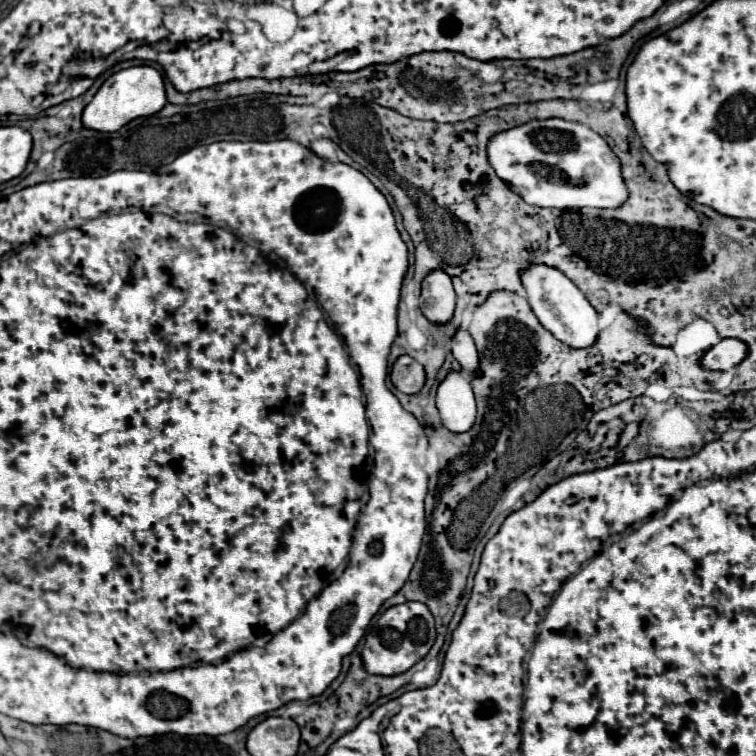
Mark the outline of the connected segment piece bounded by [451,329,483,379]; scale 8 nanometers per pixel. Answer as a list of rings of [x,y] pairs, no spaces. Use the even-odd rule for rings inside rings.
[[[465,329],[457,331],[455,337],[451,339],[451,353],[461,363],[463,373],[467,373],[471,379],[483,375],[481,369],[479,369],[479,353],[475,349],[471,335]]]

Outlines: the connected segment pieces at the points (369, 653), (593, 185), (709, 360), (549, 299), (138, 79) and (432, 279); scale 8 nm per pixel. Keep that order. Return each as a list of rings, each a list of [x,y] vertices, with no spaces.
[[[403,603],[387,609],[365,637],[361,651],[363,665],[371,675],[401,675],[421,661],[435,643],[435,623],[431,611],[423,603]]]
[[[565,119],[529,121],[495,135],[489,145],[489,163],[497,175],[517,187],[523,187],[523,201],[537,207],[555,209],[617,209],[627,197],[627,185],[621,177],[621,161],[607,141],[593,129]]]
[[[721,339],[715,347],[705,351],[705,355],[699,359],[699,363],[711,371],[729,371],[737,363],[741,363],[741,359],[745,359],[745,355],[747,355],[747,347],[743,341]]]
[[[529,267],[525,275],[521,275],[527,301],[537,315],[539,323],[551,331],[559,341],[573,349],[585,349],[591,347],[599,335],[599,321],[597,311],[591,307],[591,303],[585,299],[585,295],[577,289],[573,281],[569,281],[559,269],[553,267]]]
[[[149,65],[127,67],[127,69],[111,75],[99,87],[95,97],[83,111],[83,125],[87,129],[95,129],[95,131],[117,131],[131,119],[153,115],[153,113],[161,111],[165,103],[167,103],[167,97],[165,97],[163,77],[157,69],[153,69]]]
[[[431,271],[425,277],[421,291],[421,311],[435,325],[445,325],[453,319],[455,311],[453,285],[449,275],[445,275],[443,271]]]

